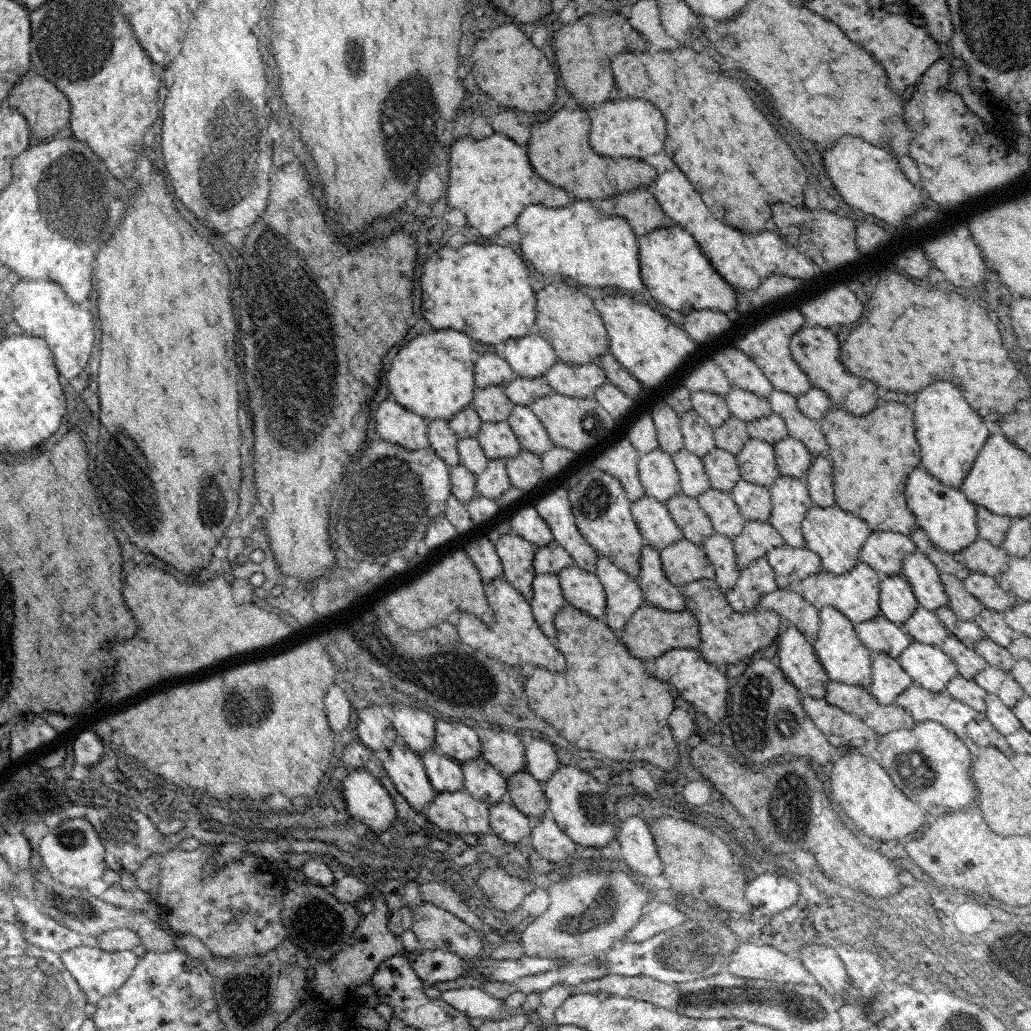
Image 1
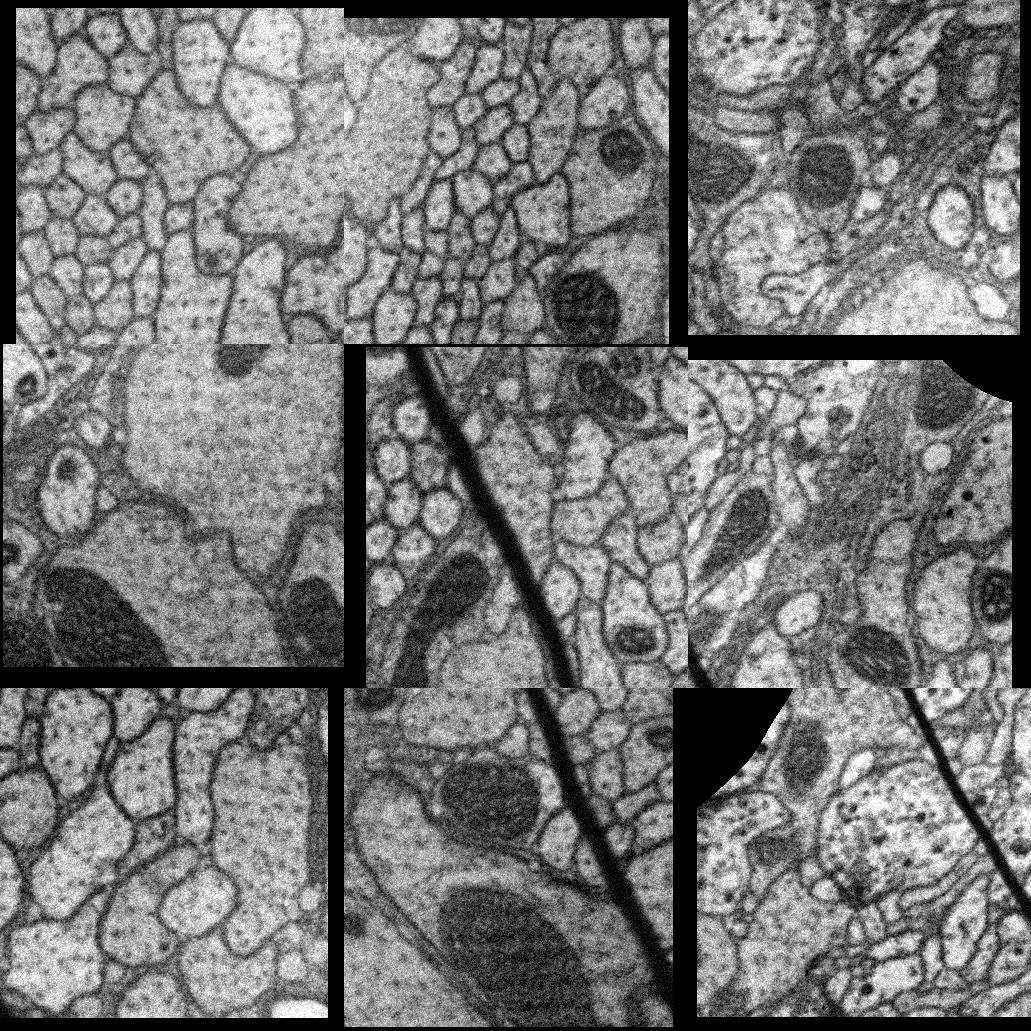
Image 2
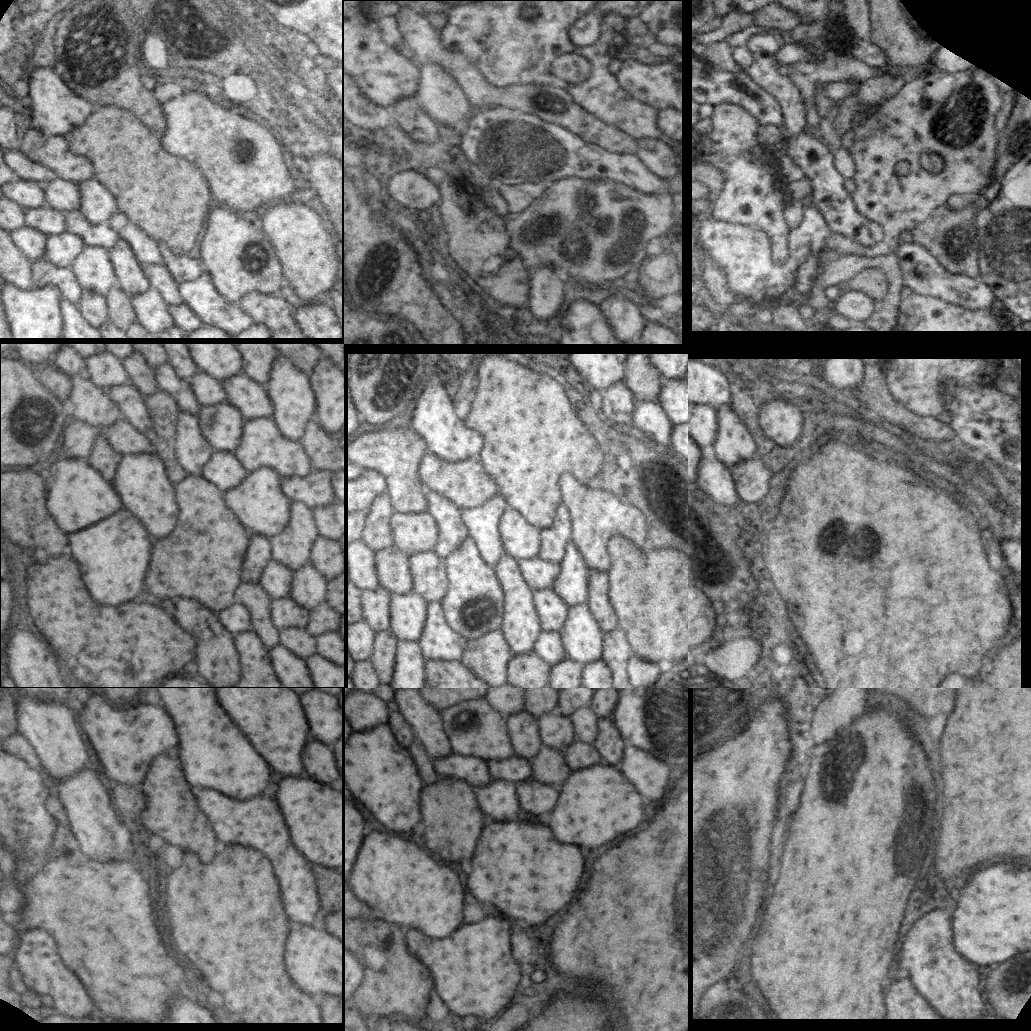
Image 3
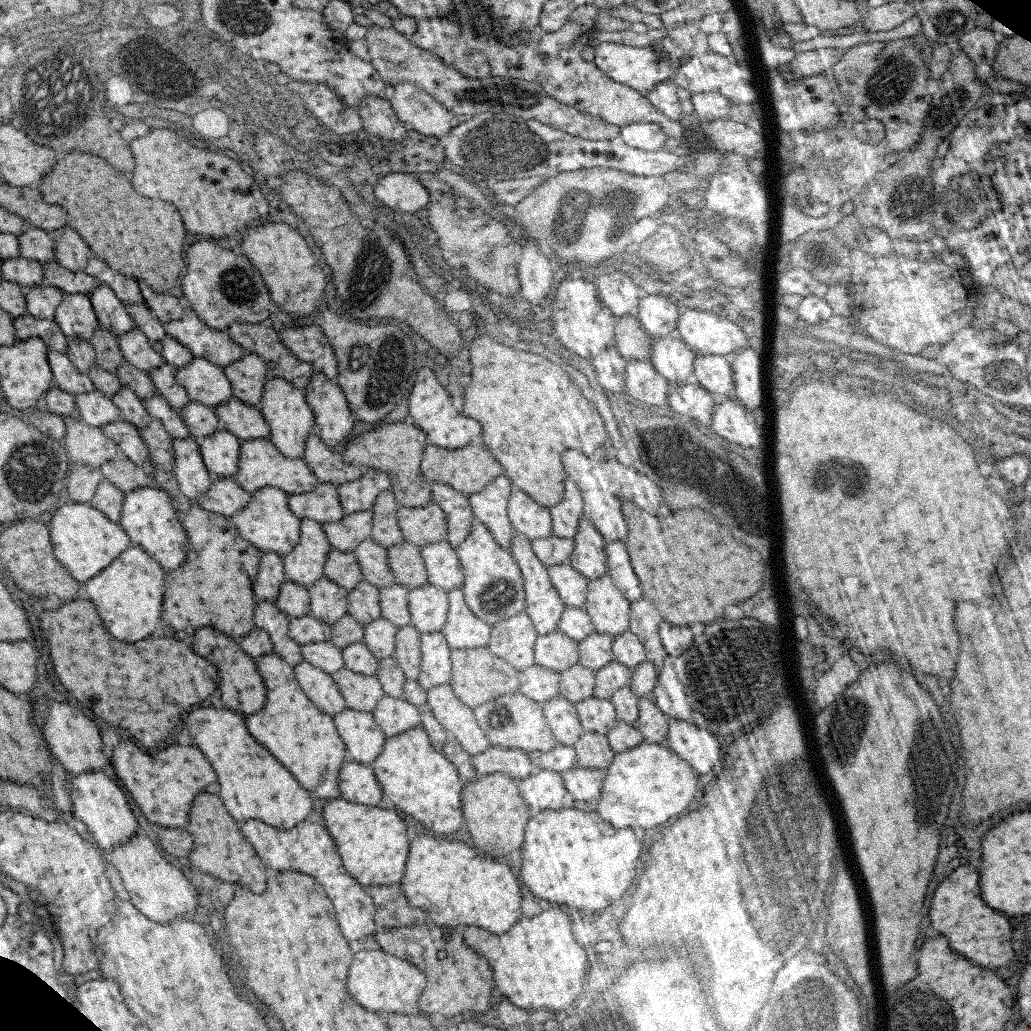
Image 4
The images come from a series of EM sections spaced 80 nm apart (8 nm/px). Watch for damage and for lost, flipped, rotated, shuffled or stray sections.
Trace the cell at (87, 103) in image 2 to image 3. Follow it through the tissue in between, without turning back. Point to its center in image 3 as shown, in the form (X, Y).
(258, 503)

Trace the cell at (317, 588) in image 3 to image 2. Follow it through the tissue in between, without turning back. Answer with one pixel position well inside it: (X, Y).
(95, 217)

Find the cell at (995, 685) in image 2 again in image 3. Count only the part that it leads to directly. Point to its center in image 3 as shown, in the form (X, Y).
(274, 313)

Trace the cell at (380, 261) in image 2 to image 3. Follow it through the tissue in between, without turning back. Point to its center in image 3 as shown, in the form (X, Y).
(201, 297)

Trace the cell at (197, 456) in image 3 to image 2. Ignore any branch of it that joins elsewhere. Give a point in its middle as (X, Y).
(138, 23)

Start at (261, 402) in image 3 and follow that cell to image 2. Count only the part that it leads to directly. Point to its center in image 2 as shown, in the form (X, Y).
(70, 15)

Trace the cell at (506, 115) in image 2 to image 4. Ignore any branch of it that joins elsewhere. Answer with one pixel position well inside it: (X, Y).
(27, 274)

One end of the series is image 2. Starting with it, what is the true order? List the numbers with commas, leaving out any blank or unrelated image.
2, 1, 4, 3

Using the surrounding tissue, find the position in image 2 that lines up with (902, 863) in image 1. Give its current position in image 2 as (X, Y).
(928, 544)

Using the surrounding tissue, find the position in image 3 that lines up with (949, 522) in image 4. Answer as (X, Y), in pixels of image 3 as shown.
(950, 588)

